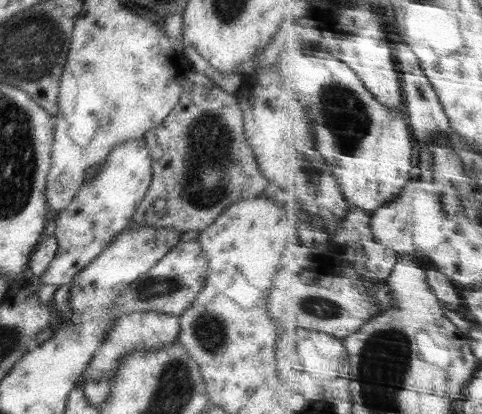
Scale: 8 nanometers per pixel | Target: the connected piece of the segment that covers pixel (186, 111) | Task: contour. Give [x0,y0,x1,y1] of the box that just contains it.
[131,71,271,232]

